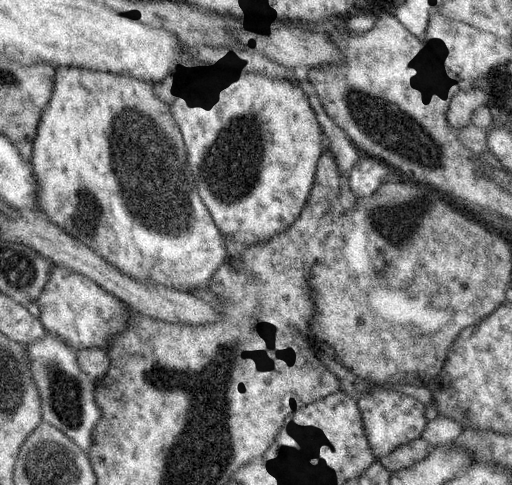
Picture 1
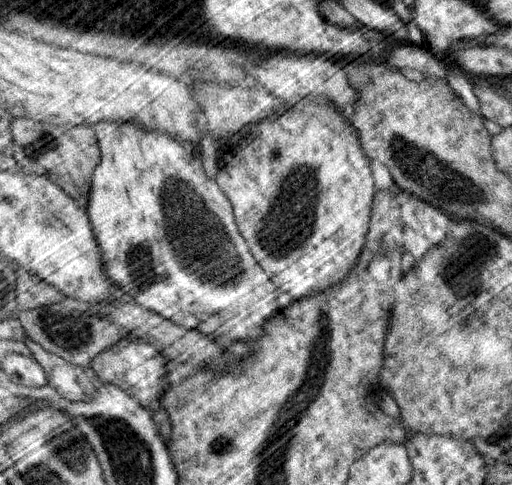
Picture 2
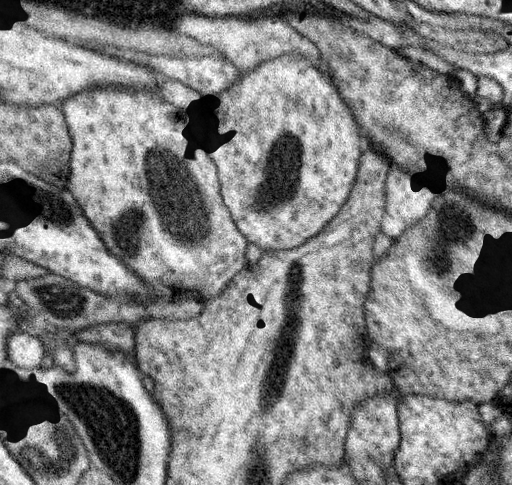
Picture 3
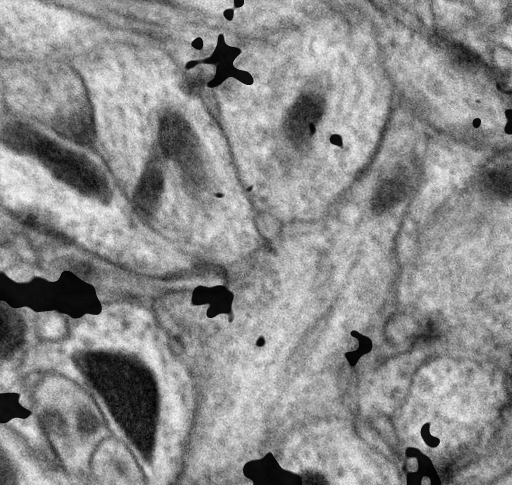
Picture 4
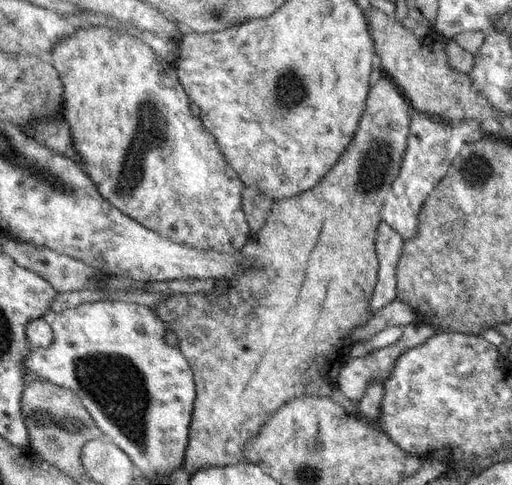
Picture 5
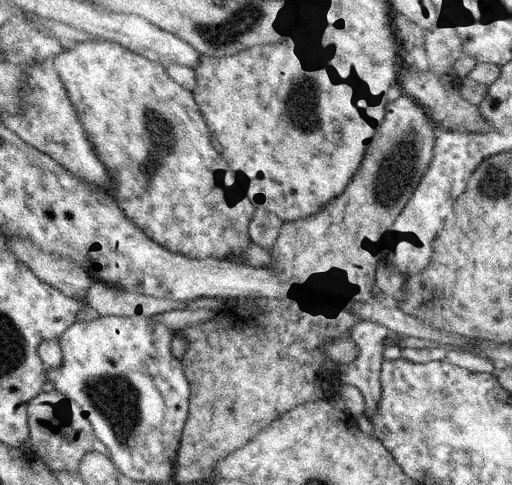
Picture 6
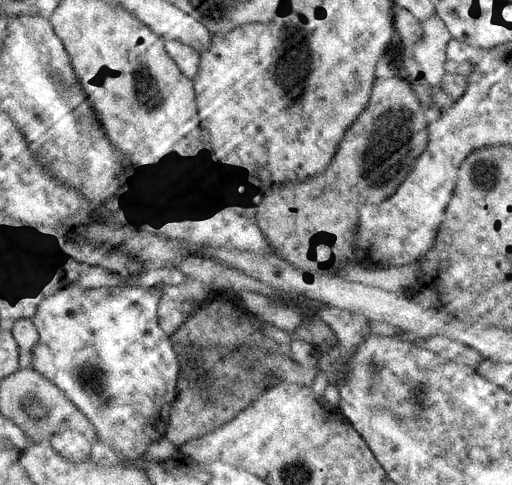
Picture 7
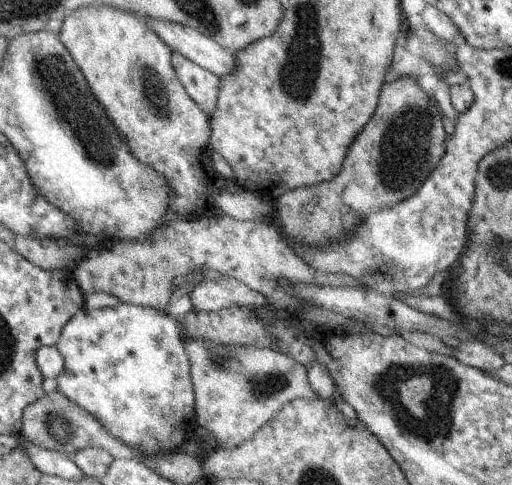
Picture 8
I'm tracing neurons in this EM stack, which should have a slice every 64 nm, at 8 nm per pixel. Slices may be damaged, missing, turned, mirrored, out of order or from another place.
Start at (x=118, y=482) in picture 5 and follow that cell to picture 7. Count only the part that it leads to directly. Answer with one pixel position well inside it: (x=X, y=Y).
(x=73, y=446)

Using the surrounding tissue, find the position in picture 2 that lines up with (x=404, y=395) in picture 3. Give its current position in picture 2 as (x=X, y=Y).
(x=414, y=425)

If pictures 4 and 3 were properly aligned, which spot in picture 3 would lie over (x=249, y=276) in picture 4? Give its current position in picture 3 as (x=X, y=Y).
(x=223, y=297)

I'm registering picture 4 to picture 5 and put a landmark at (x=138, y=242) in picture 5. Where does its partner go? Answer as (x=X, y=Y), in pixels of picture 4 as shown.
(x=157, y=240)

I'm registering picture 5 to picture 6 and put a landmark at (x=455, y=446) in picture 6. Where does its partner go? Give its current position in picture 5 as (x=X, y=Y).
(x=463, y=420)

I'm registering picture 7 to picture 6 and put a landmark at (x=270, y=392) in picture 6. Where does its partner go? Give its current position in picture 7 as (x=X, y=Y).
(x=252, y=377)

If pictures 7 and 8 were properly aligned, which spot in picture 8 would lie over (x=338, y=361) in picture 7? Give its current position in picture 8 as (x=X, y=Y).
(x=357, y=375)

